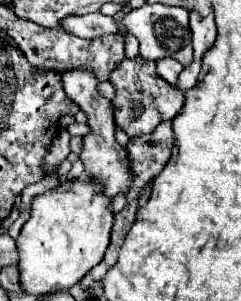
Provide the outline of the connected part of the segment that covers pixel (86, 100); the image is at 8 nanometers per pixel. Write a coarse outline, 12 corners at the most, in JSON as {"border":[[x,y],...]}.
{"border":[[86,68],[62,72],[64,92],[88,114],[80,154],[110,200],[134,174],[114,138],[112,102]]}

